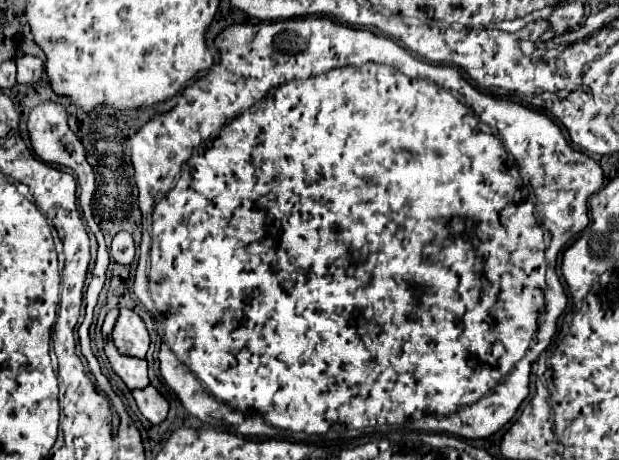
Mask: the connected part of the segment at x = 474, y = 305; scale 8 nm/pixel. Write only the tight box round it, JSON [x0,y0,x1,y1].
[131,16,603,440]

